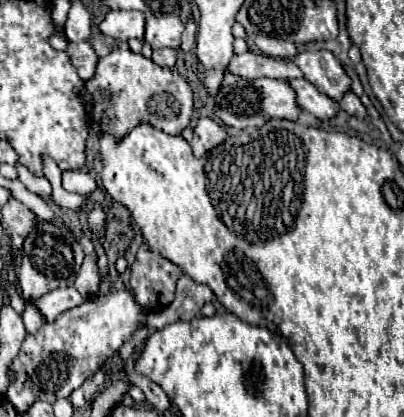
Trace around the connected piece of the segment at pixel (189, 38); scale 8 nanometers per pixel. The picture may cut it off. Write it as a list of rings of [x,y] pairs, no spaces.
[[[190,19],[190,21],[186,23],[186,29],[184,29],[184,35],[182,35],[182,45],[180,45],[180,49],[182,49],[184,53],[188,53],[188,51],[194,49],[194,45],[196,45],[196,23],[194,23],[194,19]]]

